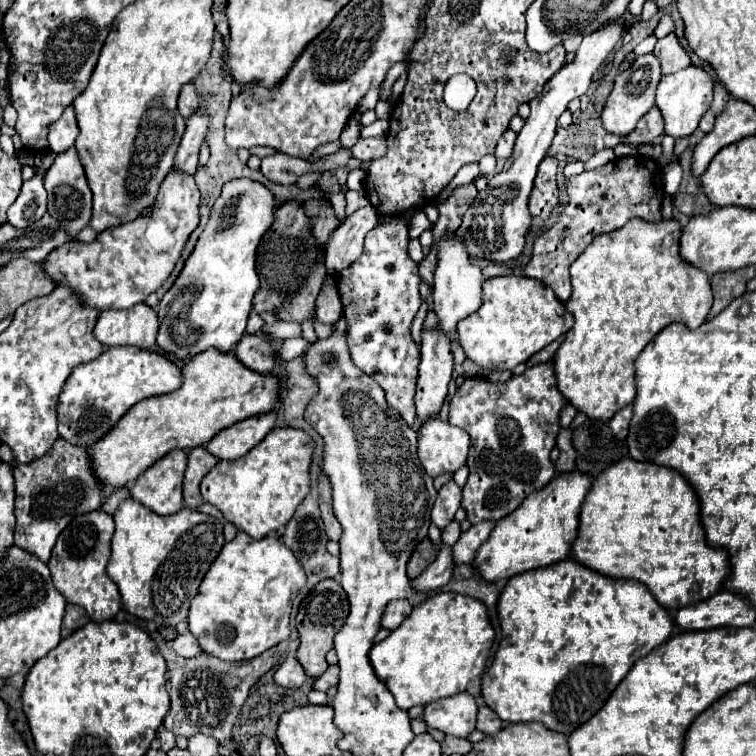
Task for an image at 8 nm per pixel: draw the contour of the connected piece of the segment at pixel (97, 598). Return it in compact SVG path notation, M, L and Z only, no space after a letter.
M94 510L76 516L58 536L48 562L56 590L64 596L66 602L82 606L94 622L106 622L114 618L116 612L120 610L120 592L106 574L112 534L114 534L114 520L104 510Z

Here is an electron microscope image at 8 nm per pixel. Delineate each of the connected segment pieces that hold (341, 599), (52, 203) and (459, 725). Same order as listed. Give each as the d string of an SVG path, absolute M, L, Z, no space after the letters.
M332 578L320 580L302 600L302 626L296 626L300 634L300 646L298 646L296 658L310 678L318 678L328 668L328 662L324 656L332 648L334 634L338 628L344 626L346 618L348 618L348 596L340 588L340 584Z
M70 146L68 152L62 152L56 156L54 164L48 168L44 176L44 188L48 192L50 216L54 216L70 236L76 236L84 226L88 226L90 212L92 212L92 192L86 184L86 174L74 146Z
M454 694L424 706L424 722L444 734L466 738L476 728L476 700L468 694Z

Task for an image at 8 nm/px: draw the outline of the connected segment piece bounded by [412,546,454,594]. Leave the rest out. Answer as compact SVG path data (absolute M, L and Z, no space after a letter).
M442 546L438 558L420 576L412 580L412 588L416 590L416 594L428 594L430 590L438 590L450 582L450 574L454 570L450 550L450 546Z

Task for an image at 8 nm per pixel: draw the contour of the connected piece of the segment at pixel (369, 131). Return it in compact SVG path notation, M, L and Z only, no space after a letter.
M376 120L374 124L362 128L362 136L368 138L368 136L384 136L388 132L388 120Z

